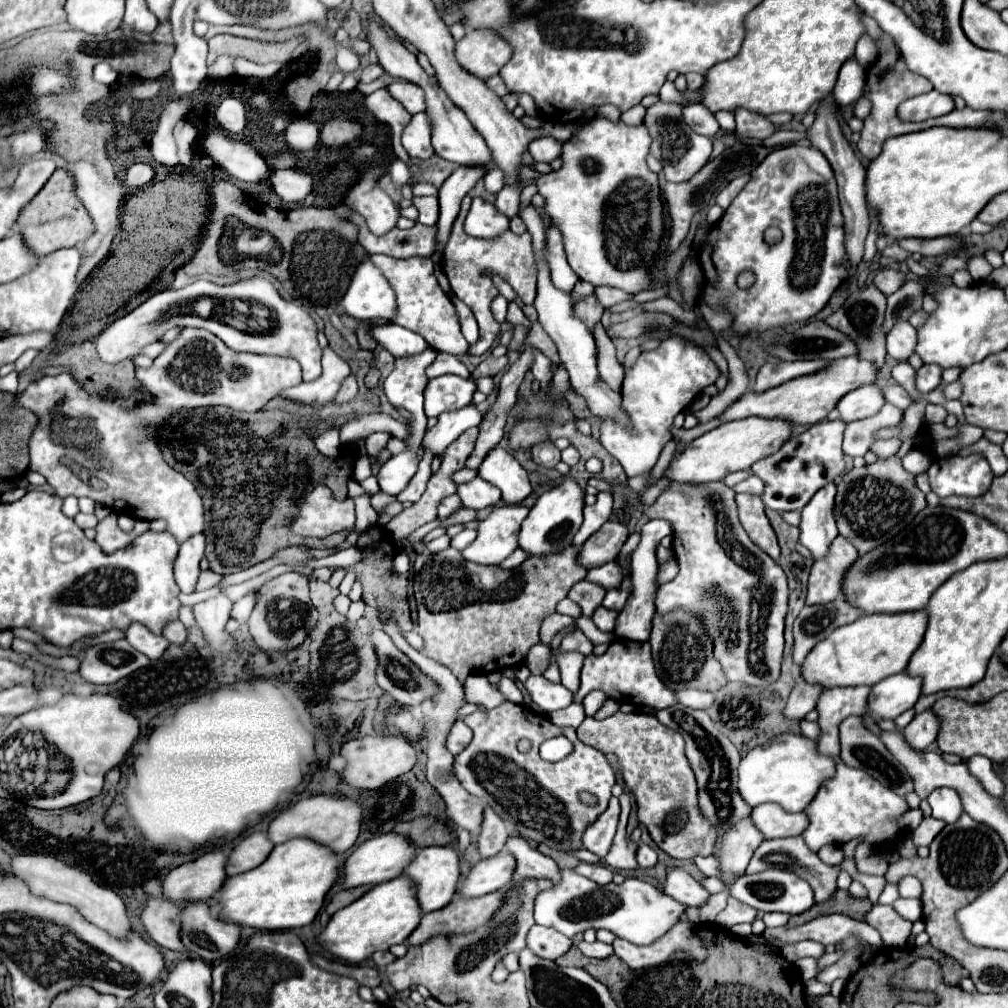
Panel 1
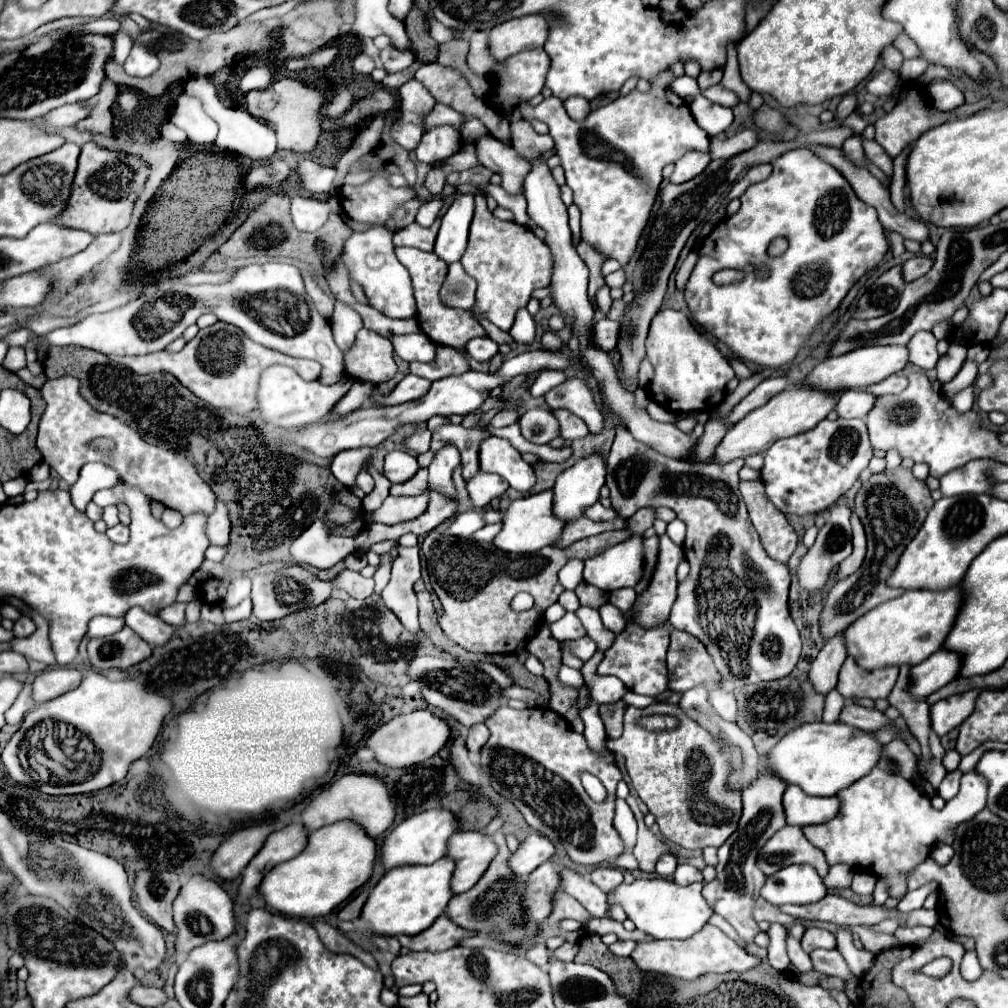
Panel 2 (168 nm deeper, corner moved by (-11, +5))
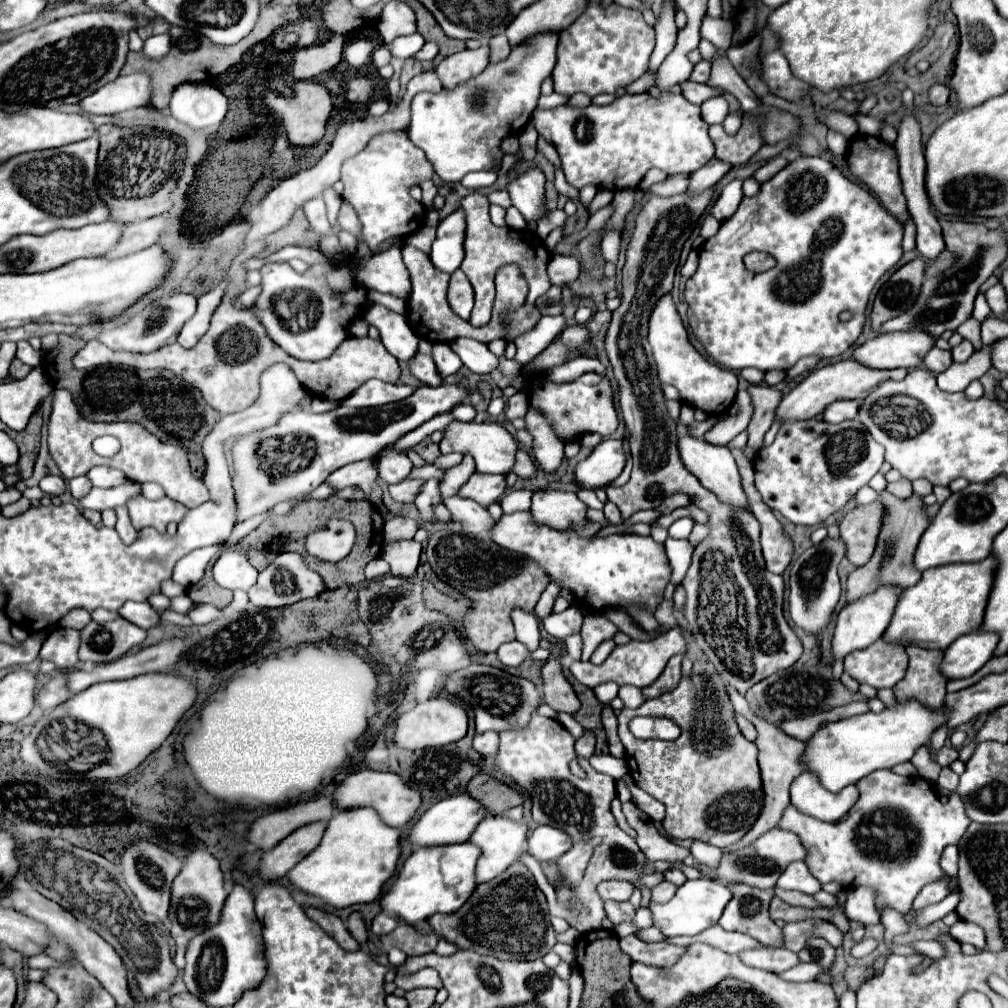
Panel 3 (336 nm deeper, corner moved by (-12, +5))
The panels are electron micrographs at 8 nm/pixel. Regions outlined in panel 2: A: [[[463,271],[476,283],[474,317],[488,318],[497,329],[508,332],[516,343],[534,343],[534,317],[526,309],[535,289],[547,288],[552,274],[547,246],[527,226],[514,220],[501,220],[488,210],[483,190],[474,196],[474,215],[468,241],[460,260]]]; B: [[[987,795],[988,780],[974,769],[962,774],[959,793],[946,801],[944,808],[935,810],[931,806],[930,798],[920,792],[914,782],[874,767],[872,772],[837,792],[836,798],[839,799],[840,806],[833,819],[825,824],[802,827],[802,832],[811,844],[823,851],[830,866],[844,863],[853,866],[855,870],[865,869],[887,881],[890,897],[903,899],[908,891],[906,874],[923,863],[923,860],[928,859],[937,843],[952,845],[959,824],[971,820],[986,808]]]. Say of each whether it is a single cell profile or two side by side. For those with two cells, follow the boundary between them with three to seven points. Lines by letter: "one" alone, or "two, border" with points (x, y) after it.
A: two, border (525, 307), (521, 306), (515, 312), (514, 320), (508, 331)
B: one

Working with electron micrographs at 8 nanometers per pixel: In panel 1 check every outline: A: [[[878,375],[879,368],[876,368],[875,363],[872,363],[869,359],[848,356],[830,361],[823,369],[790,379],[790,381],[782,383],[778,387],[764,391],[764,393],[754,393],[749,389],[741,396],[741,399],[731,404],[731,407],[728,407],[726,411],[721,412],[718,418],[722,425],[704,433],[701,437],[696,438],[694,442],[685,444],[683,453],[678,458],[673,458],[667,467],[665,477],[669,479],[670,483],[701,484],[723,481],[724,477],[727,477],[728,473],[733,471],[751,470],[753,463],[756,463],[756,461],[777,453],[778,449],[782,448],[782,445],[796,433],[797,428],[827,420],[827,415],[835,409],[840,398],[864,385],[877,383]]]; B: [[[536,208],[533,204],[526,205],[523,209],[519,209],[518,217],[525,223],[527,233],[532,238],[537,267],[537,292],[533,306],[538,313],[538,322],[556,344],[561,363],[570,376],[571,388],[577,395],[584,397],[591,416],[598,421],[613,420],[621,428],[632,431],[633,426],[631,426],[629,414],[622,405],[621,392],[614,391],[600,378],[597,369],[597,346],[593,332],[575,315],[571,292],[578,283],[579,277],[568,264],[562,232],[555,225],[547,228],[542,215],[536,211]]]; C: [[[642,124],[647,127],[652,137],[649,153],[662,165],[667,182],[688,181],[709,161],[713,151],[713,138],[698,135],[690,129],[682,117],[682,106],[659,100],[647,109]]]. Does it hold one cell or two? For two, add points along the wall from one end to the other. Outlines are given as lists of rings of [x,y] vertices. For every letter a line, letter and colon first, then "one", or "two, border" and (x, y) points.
A: two, border (722, 422), (756, 415), (767, 418), (784, 418), (790, 420), (797, 427)
B: two, border (547, 228), (545, 245), (550, 278), (557, 288), (570, 292)
C: one

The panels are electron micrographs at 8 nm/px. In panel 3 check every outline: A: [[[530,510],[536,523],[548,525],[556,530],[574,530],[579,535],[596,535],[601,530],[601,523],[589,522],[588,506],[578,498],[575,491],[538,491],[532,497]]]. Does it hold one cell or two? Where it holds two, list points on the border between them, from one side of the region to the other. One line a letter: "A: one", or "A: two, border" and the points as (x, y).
A: one

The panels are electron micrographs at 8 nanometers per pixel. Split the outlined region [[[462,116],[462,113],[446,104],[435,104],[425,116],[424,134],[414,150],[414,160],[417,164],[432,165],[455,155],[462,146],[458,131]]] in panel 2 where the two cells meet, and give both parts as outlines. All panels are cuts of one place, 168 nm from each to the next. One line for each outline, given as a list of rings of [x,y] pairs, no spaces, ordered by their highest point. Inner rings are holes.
[[[436,103],[427,116],[425,116],[424,129],[431,129],[435,126],[451,125],[458,129],[462,122],[462,113],[455,111],[446,104]]]
[[[451,125],[435,126],[424,129],[423,137],[414,150],[417,164],[432,165],[437,161],[446,160],[462,146],[462,138],[458,129]]]

